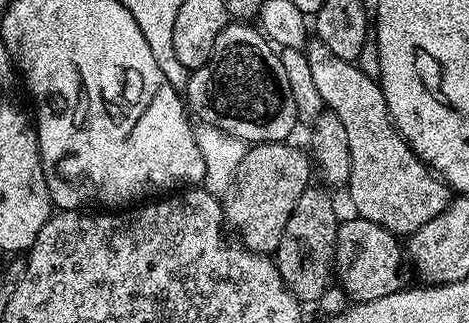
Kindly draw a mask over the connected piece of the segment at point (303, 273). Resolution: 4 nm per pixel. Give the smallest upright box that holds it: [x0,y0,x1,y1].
[276,187,340,303]

